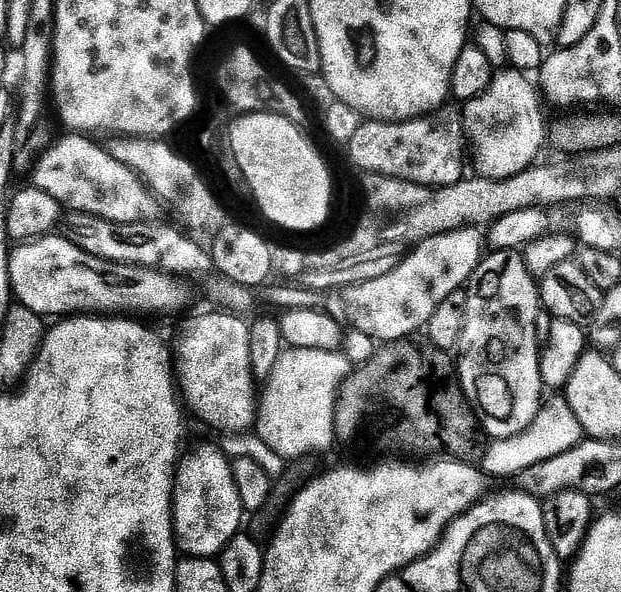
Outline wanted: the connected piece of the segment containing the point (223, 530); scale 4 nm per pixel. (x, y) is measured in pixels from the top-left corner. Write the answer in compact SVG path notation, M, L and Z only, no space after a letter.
M200 448L193 456L185 455L181 459L176 470L176 488L172 492L172 527L176 529L176 547L184 556L206 556L209 558L219 557L220 552L226 545L236 536L241 535L242 528L240 523L246 519L246 513L242 506L242 498L238 498L238 486L234 486L234 478L232 477L232 468L229 457L224 457L216 448Z

